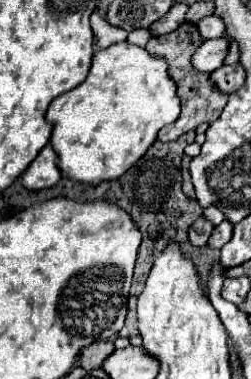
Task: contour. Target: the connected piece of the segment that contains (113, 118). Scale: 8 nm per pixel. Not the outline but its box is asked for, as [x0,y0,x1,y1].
[23,41,181,189]

